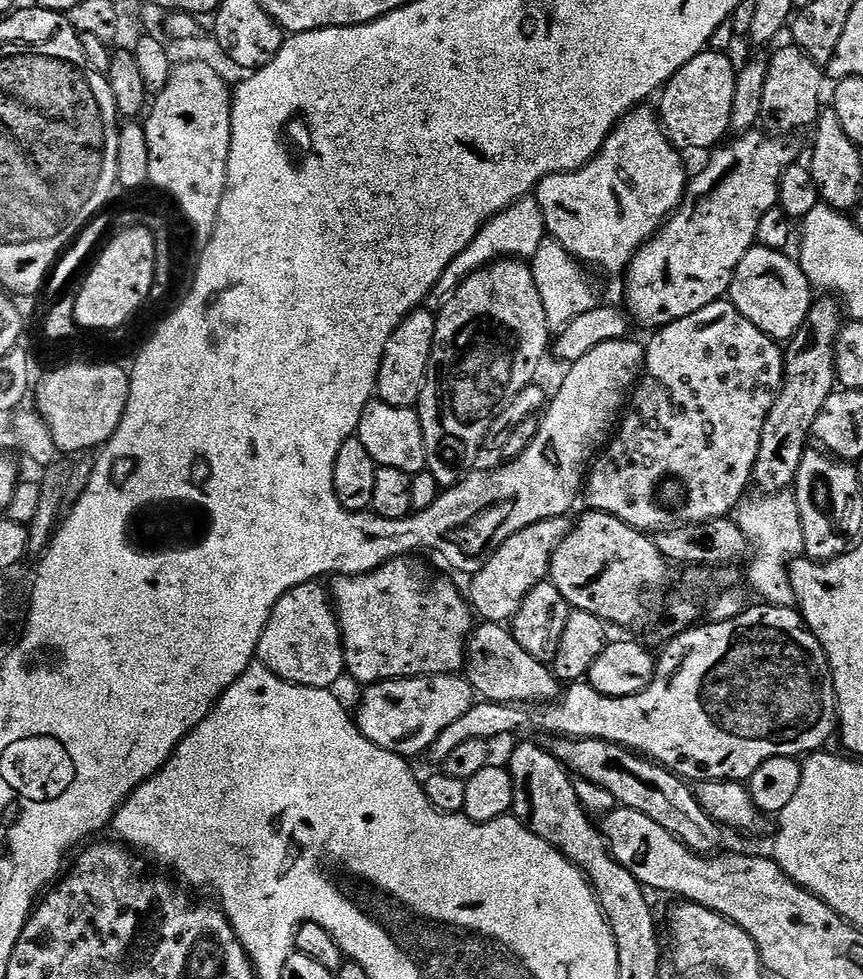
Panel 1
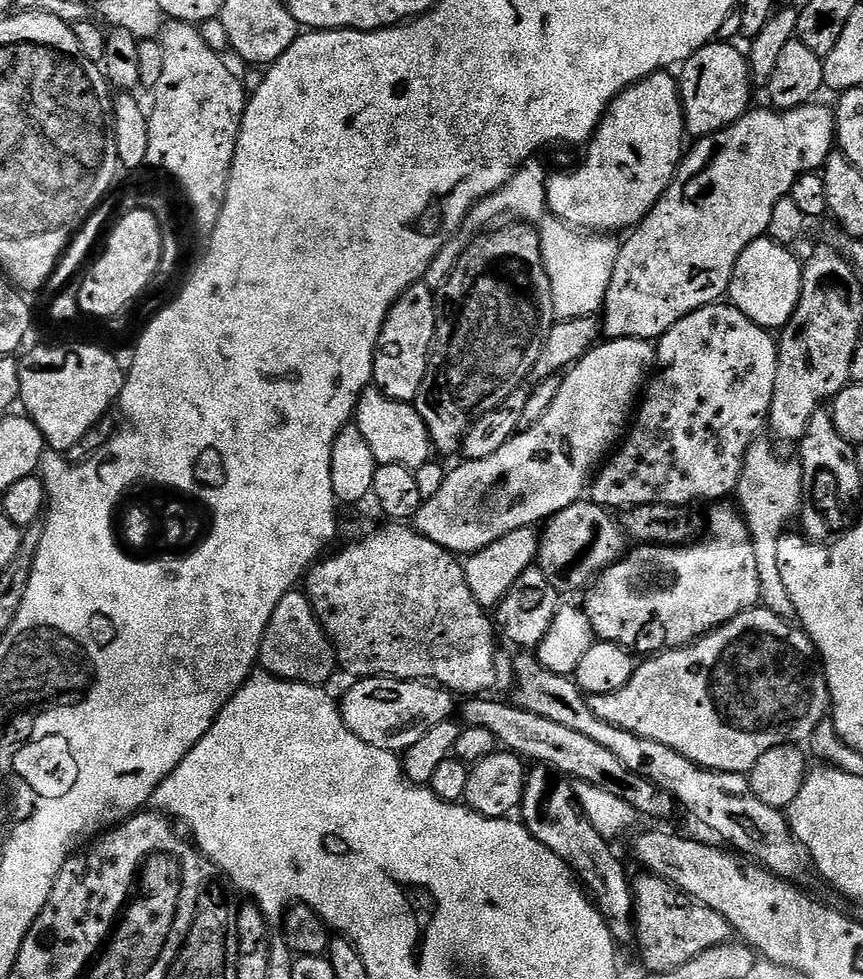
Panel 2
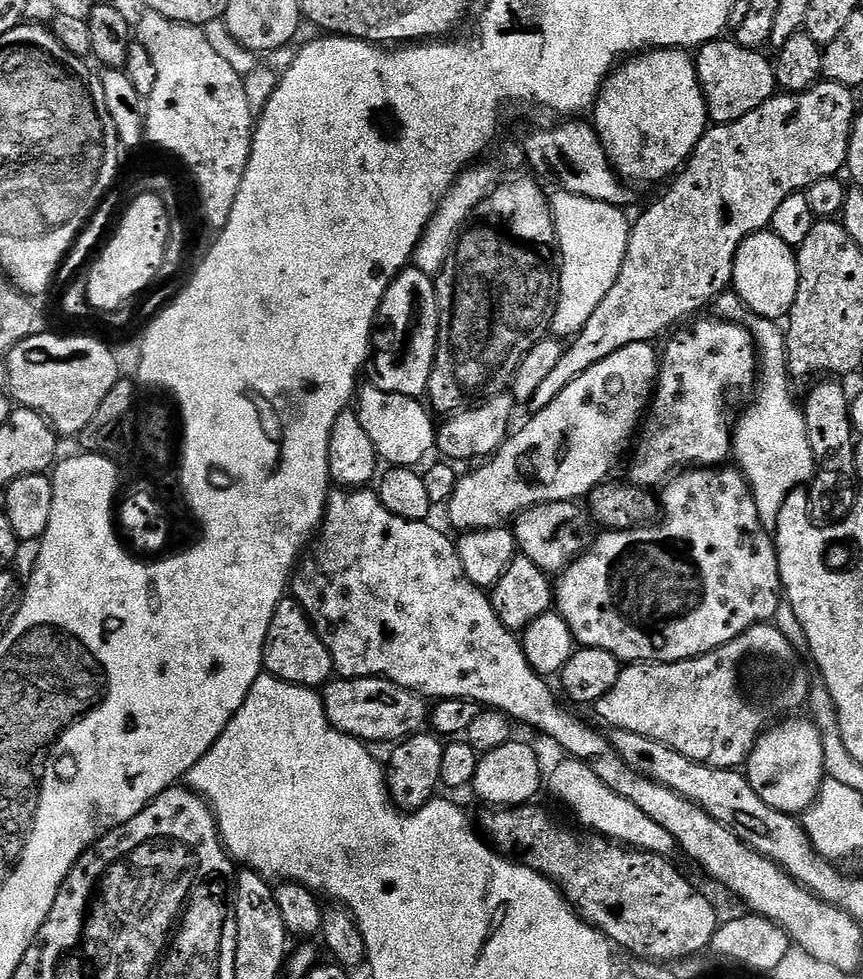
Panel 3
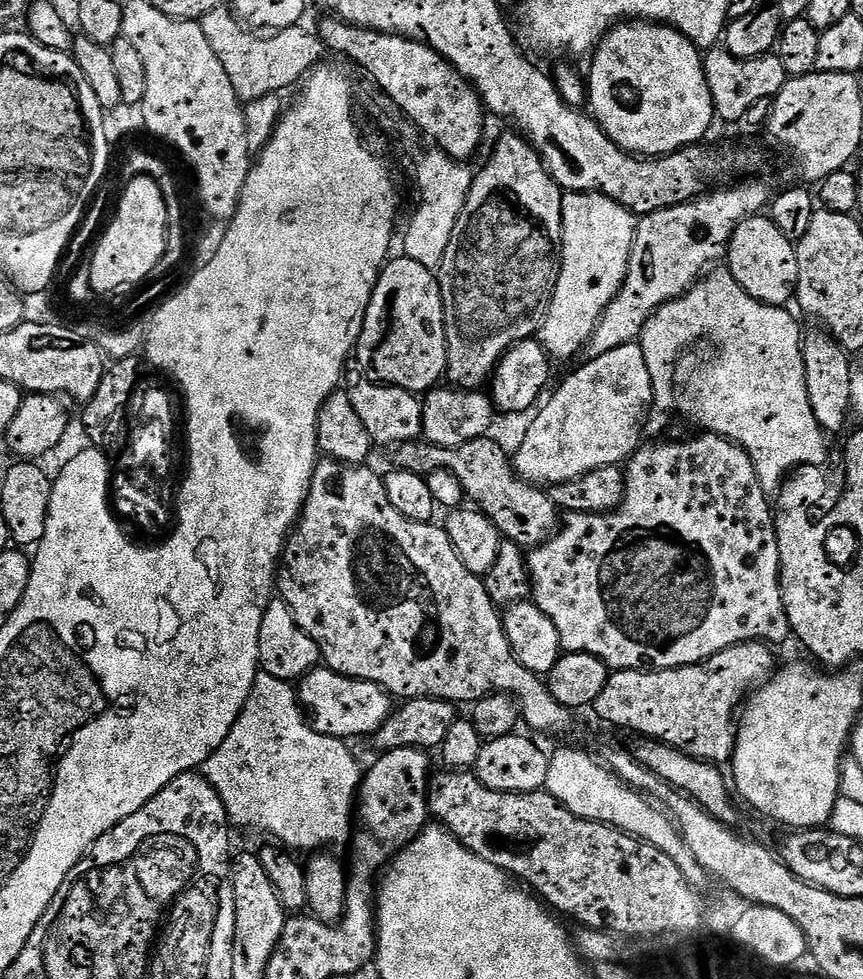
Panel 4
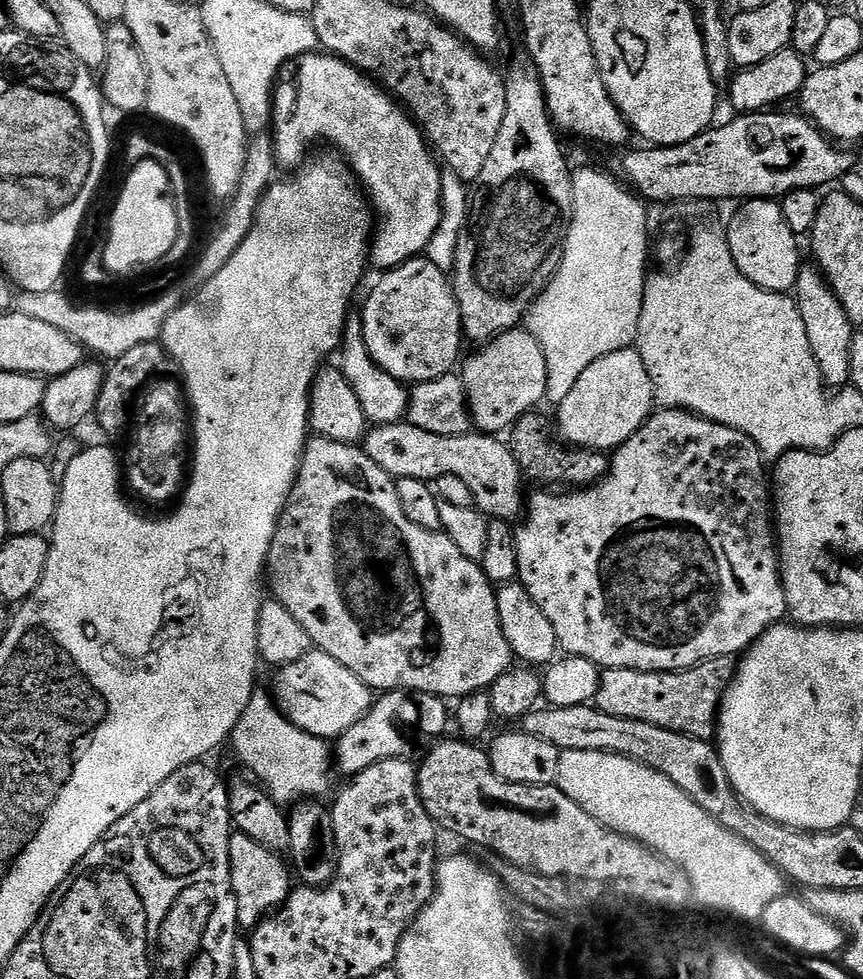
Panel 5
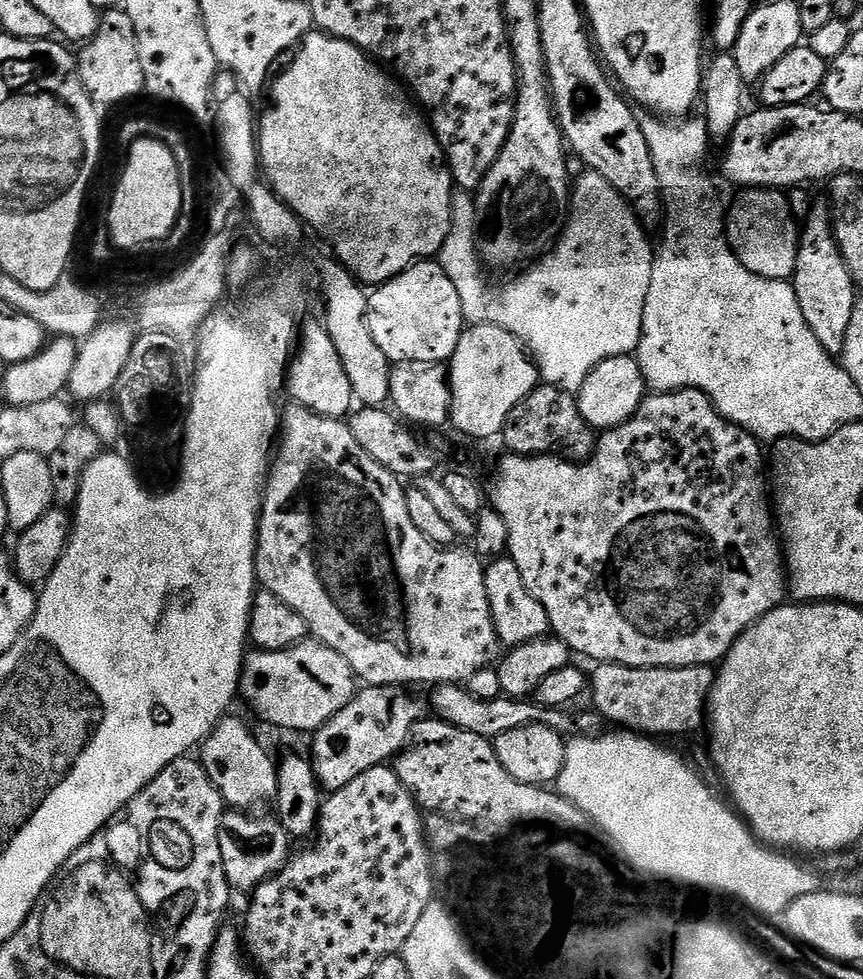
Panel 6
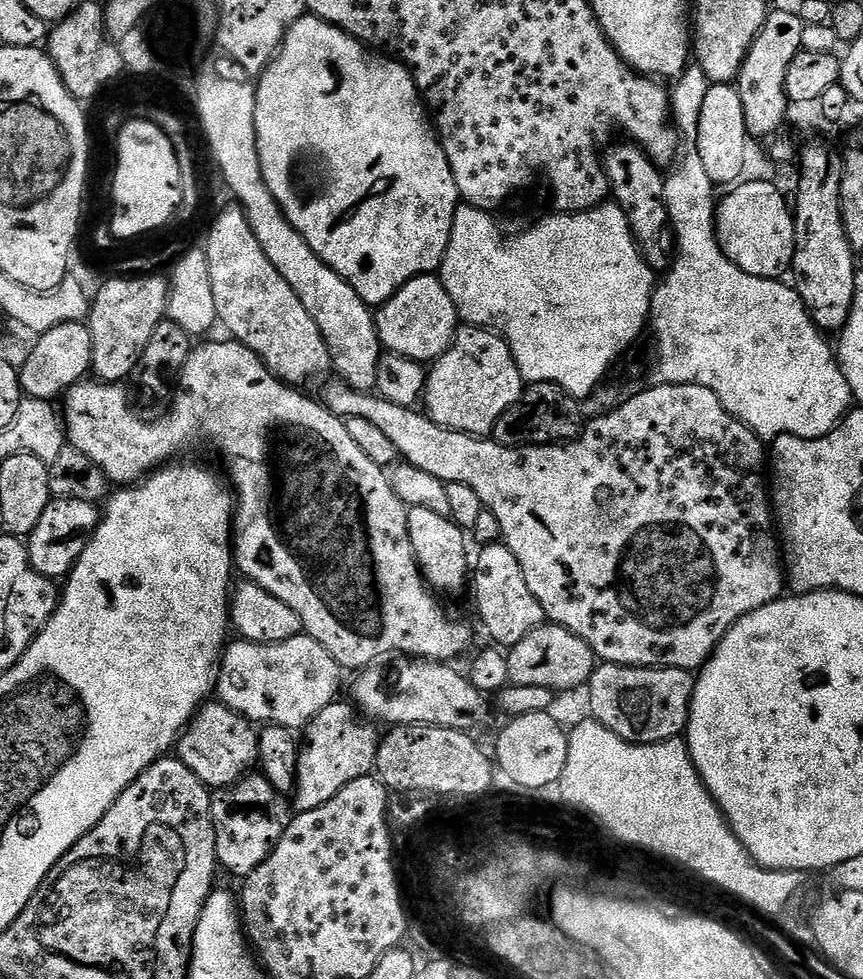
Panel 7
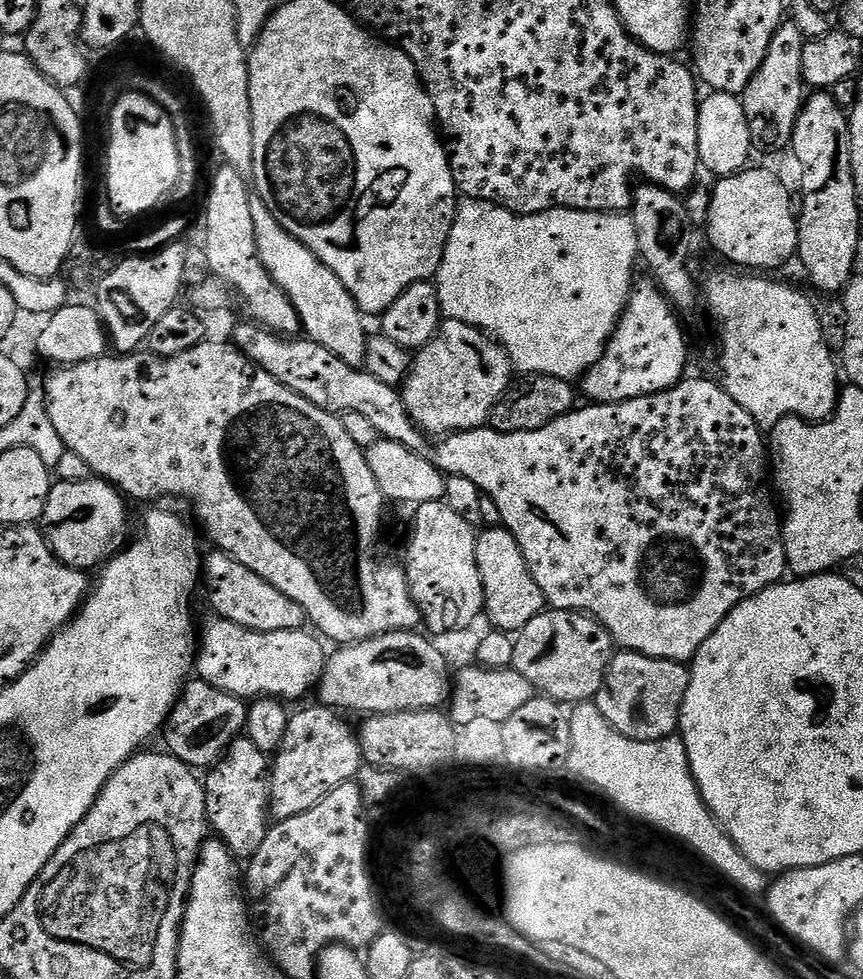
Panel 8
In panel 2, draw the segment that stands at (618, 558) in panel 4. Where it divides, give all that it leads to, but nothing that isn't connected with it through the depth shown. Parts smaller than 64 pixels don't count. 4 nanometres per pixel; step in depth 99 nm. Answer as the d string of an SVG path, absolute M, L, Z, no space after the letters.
M716 502L709 508L712 509L706 512L706 535L703 538L679 546L641 544L633 547L633 552L632 549L625 551L620 561L601 572L600 579L587 589L582 607L601 641L617 644L636 654L659 654L669 648L691 644L760 604L758 558L739 507L732 505L731 508L728 502Z

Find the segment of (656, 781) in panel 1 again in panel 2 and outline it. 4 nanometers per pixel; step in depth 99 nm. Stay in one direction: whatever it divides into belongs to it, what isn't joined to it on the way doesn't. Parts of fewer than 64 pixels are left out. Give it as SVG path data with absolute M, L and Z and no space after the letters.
M468 698L463 701L464 705L459 705L458 716L467 727L481 728L482 730L490 730L490 734L494 734L494 738L507 751L513 752L514 755L523 758L525 761L535 762L540 766L555 768L561 776L571 778L573 781L581 784L593 784L598 790L606 790L606 794L614 794L614 798L622 798L622 802L630 805L636 813L641 817L648 816L658 820L664 820L670 817L674 810L677 811L677 804L668 792L662 791L651 780L647 780L640 774L634 774L629 767L622 766L621 759L615 754L610 754L603 746L593 739L586 738L577 731L570 730L569 727L560 726L556 722L550 722L549 719L542 717L541 714L531 713L526 708L517 708L514 703L507 702L503 704L500 700L488 700L492 698Z

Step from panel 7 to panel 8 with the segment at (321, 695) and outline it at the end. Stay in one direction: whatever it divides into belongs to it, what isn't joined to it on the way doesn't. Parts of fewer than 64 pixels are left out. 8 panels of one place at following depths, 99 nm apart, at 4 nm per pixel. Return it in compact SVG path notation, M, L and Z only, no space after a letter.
M212 618L199 633L194 672L210 686L226 690L248 702L257 698L271 698L281 702L300 700L320 683L320 675L324 673L326 663L323 646L308 630L252 632L229 620Z

